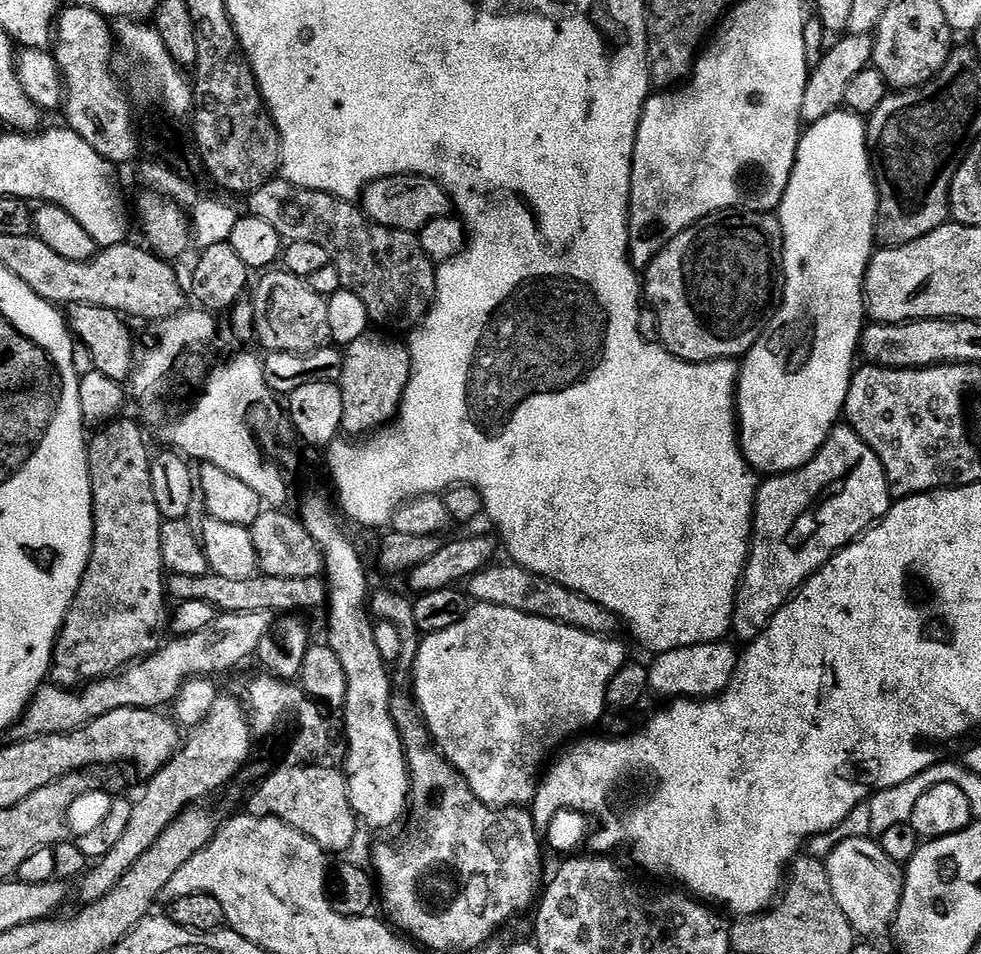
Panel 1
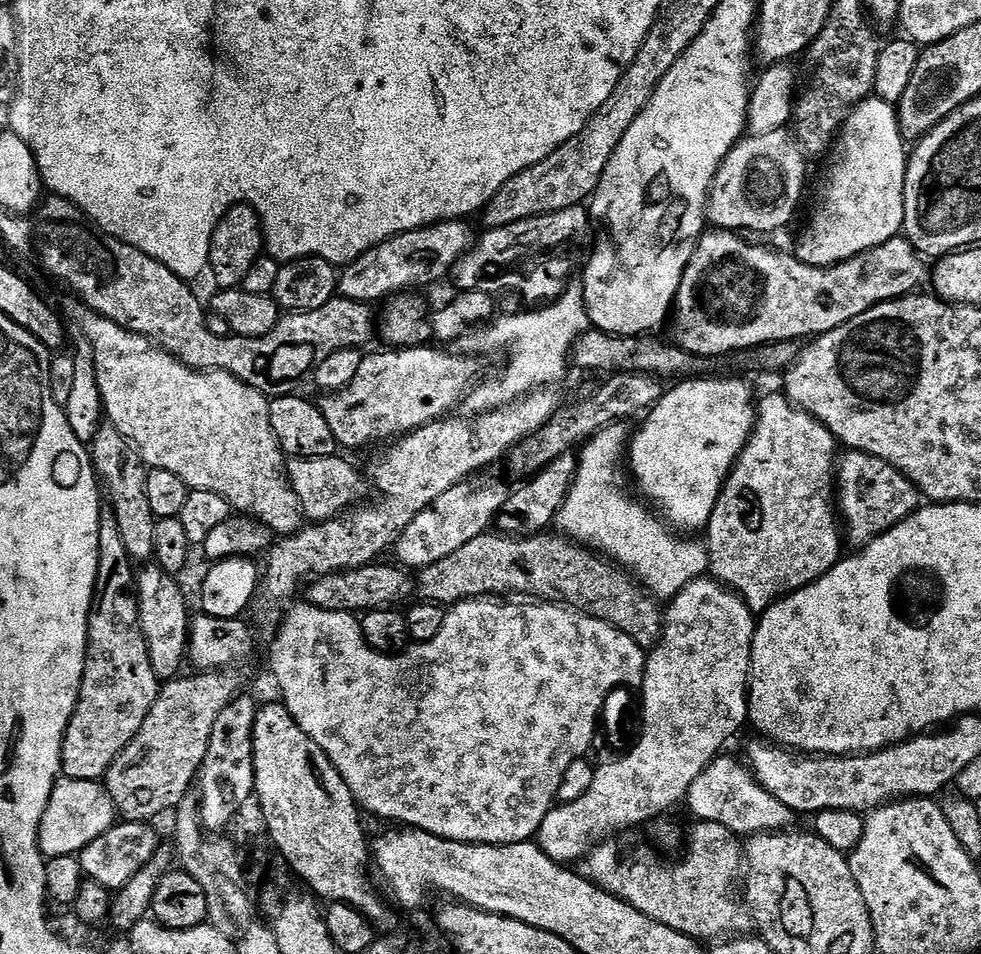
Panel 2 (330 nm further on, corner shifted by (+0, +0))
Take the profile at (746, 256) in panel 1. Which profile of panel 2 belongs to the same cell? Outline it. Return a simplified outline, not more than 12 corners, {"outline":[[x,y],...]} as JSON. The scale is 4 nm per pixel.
{"outline":[[727,230],[674,288],[677,347],[824,336],[915,293],[895,238],[825,268]]}

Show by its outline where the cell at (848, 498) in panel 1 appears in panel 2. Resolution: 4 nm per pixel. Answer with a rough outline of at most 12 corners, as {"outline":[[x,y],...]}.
{"outline":[[783,391],[706,529],[753,614],[842,559],[831,430]]}

